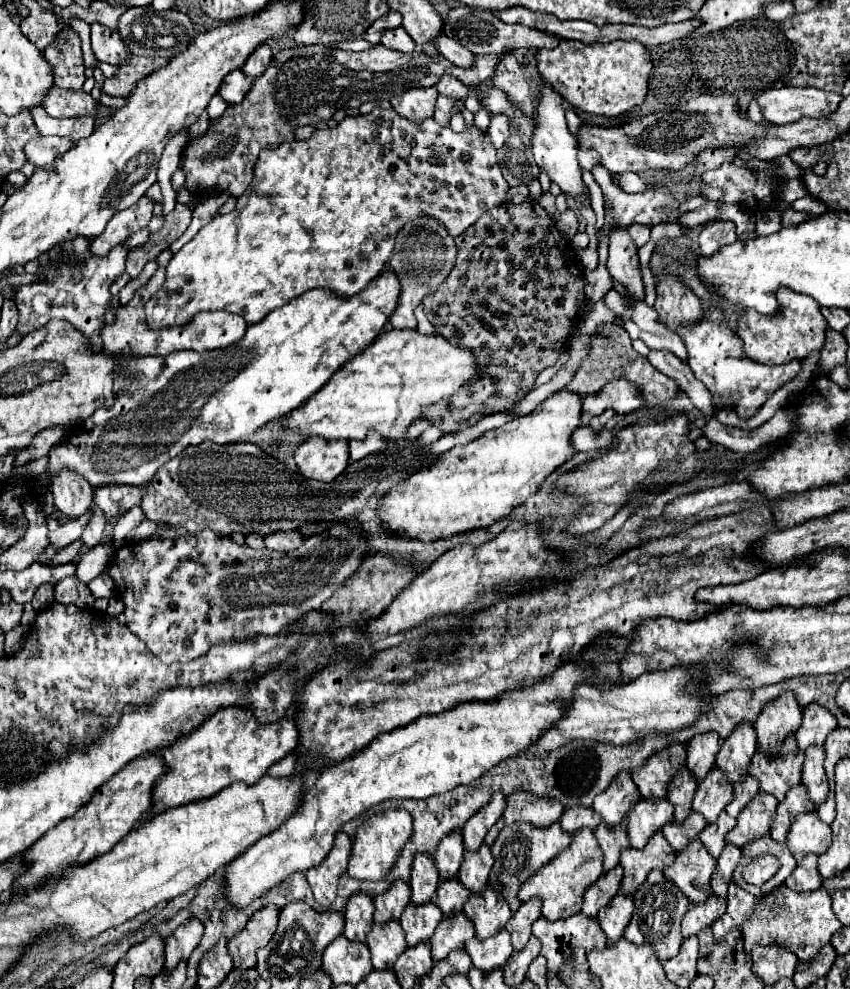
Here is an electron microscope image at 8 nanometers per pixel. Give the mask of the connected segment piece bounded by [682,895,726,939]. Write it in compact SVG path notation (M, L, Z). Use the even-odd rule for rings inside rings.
M714 895L706 905L692 905L686 917L682 919L682 937L688 939L690 935L698 935L698 931L712 927L724 913L726 913L726 901Z

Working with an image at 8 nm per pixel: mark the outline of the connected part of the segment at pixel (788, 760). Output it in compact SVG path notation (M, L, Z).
M788 735L778 755L764 755L756 751L748 767L748 773L760 781L762 791L782 801L790 787L800 785L802 763L804 751L798 749L794 735Z

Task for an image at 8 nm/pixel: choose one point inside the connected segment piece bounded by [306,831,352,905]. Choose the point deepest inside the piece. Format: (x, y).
(323, 879)

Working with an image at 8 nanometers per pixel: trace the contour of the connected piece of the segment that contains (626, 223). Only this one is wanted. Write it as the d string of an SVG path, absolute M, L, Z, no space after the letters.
M601 165L594 166L591 172L594 175L594 179L598 181L598 185L602 187L602 191L604 191L604 207L606 207L604 227L596 233L598 241L600 241L600 237L608 239L610 231L614 231L614 227L628 229L634 223L640 223L640 225L658 225L658 223L664 223L664 221L676 221L678 213L696 210L707 203L707 200L699 194L691 198L691 201L676 201L666 189L650 189L646 193L626 193L626 191L620 191L618 187L614 187L610 183L610 173Z

